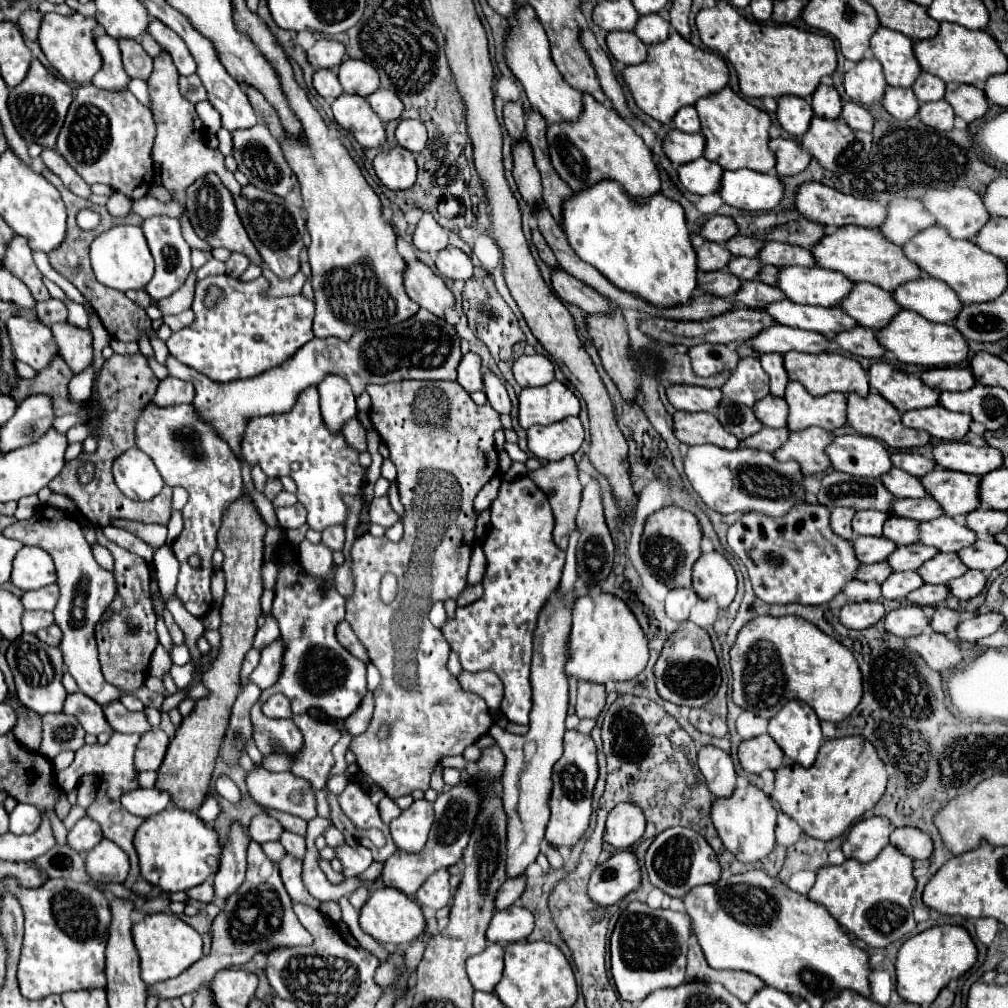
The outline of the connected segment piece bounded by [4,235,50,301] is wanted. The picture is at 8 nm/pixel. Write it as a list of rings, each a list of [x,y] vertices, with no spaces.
[[[16,235],[8,243],[4,267],[26,283],[26,287],[30,289],[30,293],[34,295],[36,301],[48,301],[50,299],[50,293],[48,293],[46,285],[42,283],[42,273],[38,271],[34,259],[32,259],[32,251],[28,247],[28,241],[24,237]]]

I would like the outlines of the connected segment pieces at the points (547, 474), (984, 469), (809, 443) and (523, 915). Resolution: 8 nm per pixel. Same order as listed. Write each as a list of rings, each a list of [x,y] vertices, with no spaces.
[[[564,457],[562,461],[544,463],[540,469],[528,471],[528,477],[548,495],[556,519],[554,543],[566,549],[568,535],[576,529],[576,513],[582,499],[582,485],[574,459]]]
[[[946,441],[934,445],[932,455],[934,463],[940,467],[972,475],[986,475],[988,471],[1002,467],[1002,453],[988,445],[974,447],[962,441]]]
[[[808,427],[802,431],[790,431],[788,441],[774,453],[780,461],[798,461],[802,475],[816,475],[830,467],[830,459],[824,449],[832,441],[832,435],[820,427]]]
[[[514,903],[512,907],[494,913],[486,937],[490,943],[506,945],[512,941],[526,939],[532,933],[532,929],[534,929],[532,913],[526,907]]]

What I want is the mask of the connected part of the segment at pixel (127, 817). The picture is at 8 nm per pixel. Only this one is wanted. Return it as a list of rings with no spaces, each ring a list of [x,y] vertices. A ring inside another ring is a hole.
[[[112,735],[110,741],[106,745],[100,745],[100,743],[94,743],[94,745],[84,745],[82,749],[76,751],[76,757],[74,757],[74,763],[60,771],[56,777],[58,777],[58,783],[60,787],[64,787],[66,791],[74,789],[76,787],[76,781],[82,777],[82,775],[92,775],[98,781],[98,793],[96,793],[96,799],[94,803],[90,805],[90,809],[86,811],[88,817],[92,817],[104,831],[104,837],[114,841],[116,845],[120,845],[128,855],[130,855],[130,879],[138,879],[140,877],[140,865],[138,865],[138,857],[136,857],[136,849],[134,849],[134,833],[136,829],[144,823],[144,819],[124,811],[124,807],[120,807],[120,795],[124,795],[124,791],[130,791],[130,789],[138,789],[138,771],[134,767],[134,751],[136,751],[136,745],[140,741],[140,735]]]

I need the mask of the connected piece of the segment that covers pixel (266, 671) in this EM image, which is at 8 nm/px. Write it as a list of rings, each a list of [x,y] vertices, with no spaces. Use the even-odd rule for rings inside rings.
[[[274,641],[260,653],[260,663],[249,676],[250,682],[258,685],[260,689],[266,689],[278,681],[280,669],[282,669],[282,653],[284,645],[282,641]]]

